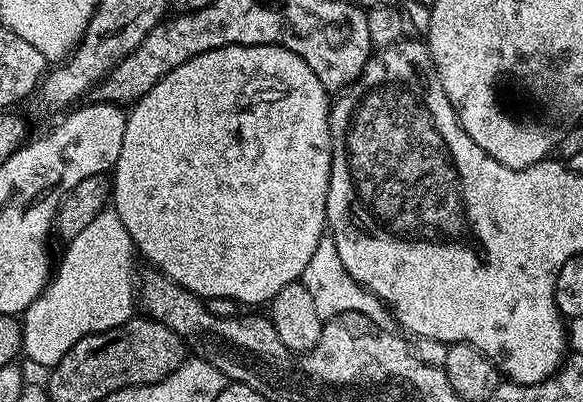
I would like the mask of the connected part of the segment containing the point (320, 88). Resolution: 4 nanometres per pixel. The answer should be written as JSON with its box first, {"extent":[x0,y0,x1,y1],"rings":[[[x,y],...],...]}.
{"extent":[110,45,332,305],"rings":[[[231,45],[194,55],[182,67],[174,67],[140,101],[127,110],[126,135],[122,135],[122,151],[110,173],[112,182],[111,204],[122,219],[122,227],[130,235],[139,256],[152,264],[155,272],[162,273],[186,291],[201,299],[217,297],[220,301],[237,301],[240,305],[264,305],[276,298],[282,287],[300,281],[306,265],[318,243],[326,235],[326,195],[330,187],[332,166],[332,118],[330,116],[330,91],[306,67],[294,51],[281,45]]]}

